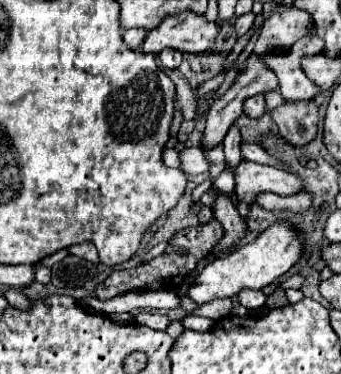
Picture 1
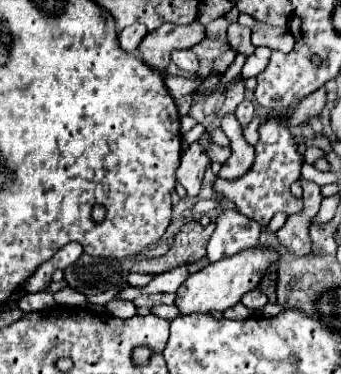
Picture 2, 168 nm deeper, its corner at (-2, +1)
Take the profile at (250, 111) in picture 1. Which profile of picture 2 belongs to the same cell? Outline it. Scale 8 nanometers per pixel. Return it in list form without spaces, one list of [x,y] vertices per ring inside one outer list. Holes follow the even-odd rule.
[[[243,100],[243,102],[237,106],[237,110],[235,110],[235,116],[237,116],[237,120],[239,120],[243,126],[247,126],[247,124],[253,120],[253,114],[255,114],[255,106],[253,106],[253,102],[249,102],[249,100]]]

